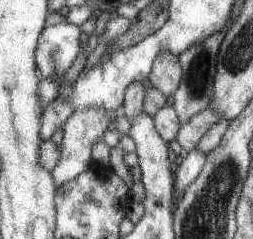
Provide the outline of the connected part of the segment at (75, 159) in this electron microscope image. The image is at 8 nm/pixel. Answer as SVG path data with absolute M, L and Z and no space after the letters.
M86 107L78 110L73 110L72 114L61 124L63 131L60 141L60 156L58 162L50 171L55 187L60 186L66 181L72 180L76 175L88 168L92 164L90 157L91 147L95 143L101 141L103 131L109 128L115 128L116 118L119 116L119 111L115 113L106 112L100 107Z

